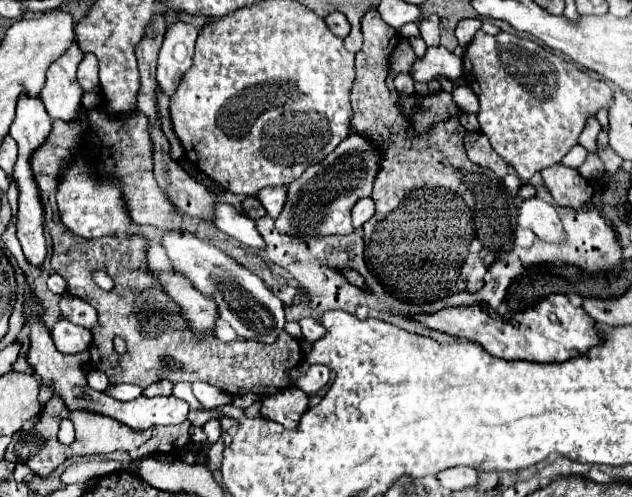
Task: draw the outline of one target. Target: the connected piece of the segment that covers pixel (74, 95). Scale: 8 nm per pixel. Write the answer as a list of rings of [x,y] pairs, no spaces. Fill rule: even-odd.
[[[73,45],[47,71],[47,81],[41,91],[41,101],[53,121],[59,119],[71,123],[77,121],[81,115],[83,89],[75,77],[81,59],[83,59],[81,49]]]

